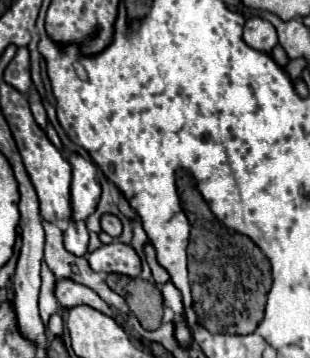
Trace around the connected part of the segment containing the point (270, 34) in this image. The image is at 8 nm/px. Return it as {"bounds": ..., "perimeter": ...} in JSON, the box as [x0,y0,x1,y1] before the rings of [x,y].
{"bounds":[242,17,278,53],"perimeter":[[[252,17],[252,19],[246,21],[242,39],[248,47],[252,47],[256,51],[264,51],[264,53],[270,53],[278,43],[276,29],[260,17]]]}

